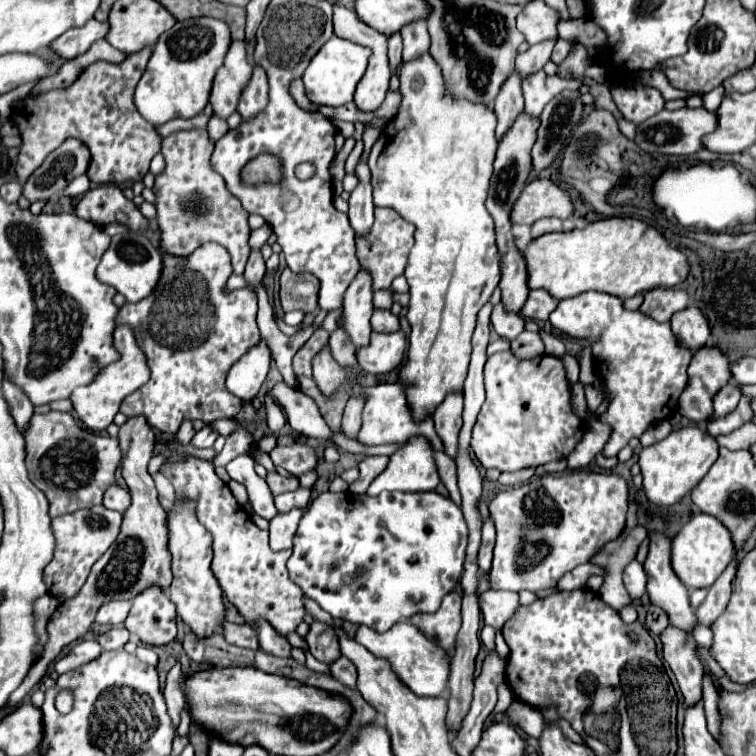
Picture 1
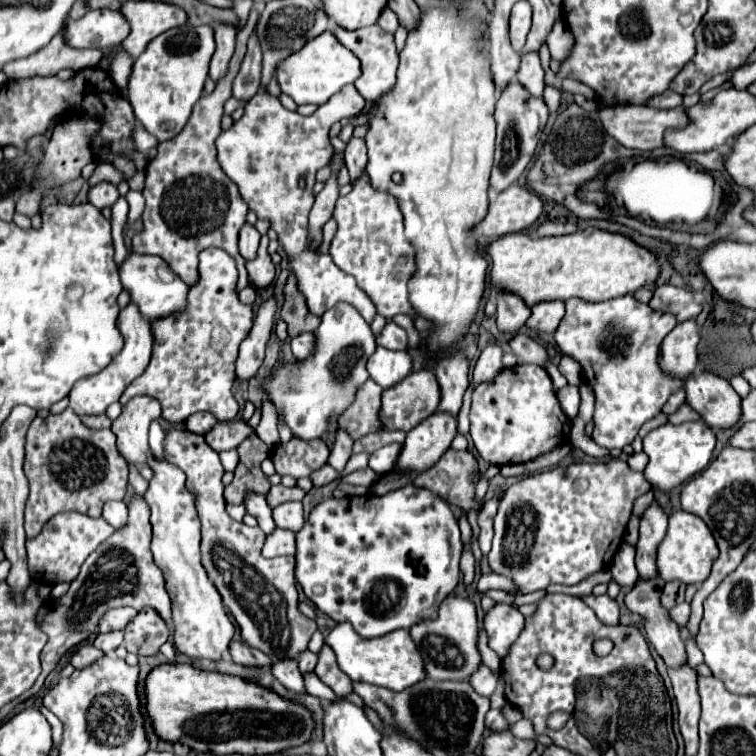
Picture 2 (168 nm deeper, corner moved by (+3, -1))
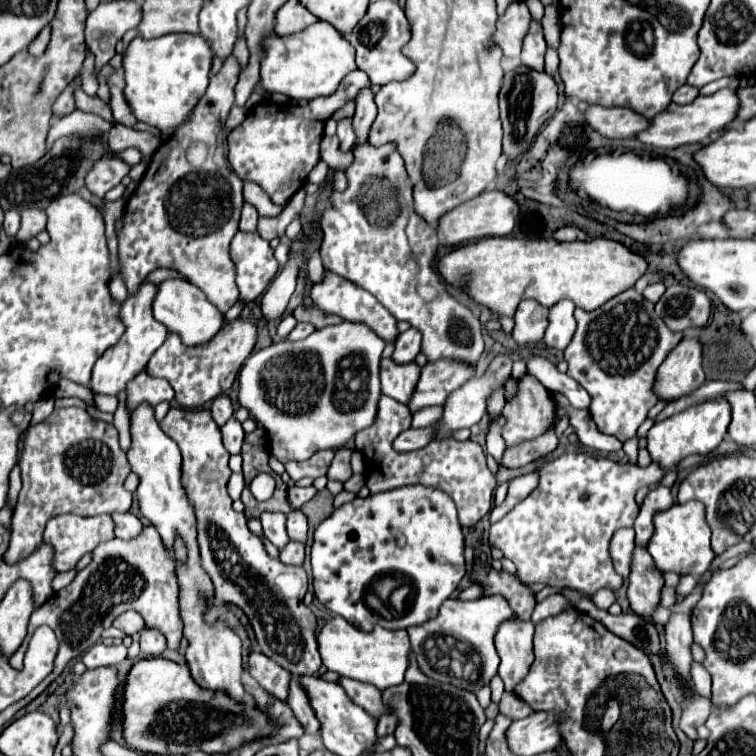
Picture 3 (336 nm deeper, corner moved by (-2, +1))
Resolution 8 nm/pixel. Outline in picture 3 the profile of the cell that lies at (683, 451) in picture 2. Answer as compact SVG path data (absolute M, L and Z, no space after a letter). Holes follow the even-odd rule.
M725 399L707 401L689 407L683 413L673 415L665 421L659 421L647 433L647 449L651 453L651 459L665 471L677 471L677 465L687 455L707 455L715 451L727 433L729 421L731 421L731 409Z

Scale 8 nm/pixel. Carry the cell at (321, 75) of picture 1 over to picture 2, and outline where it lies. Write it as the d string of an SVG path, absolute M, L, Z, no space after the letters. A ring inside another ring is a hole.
M324 31L322 35L310 39L302 49L294 51L294 55L288 55L276 67L276 79L278 79L280 91L290 95L296 101L296 105L304 105L304 103L324 105L344 85L354 83L358 75L360 75L360 61L350 49L346 49L336 39L332 31Z

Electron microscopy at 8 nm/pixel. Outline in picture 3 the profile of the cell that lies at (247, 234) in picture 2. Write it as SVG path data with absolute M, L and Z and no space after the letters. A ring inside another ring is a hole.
M245 203L245 207L243 207L239 229L245 233L257 233L257 211L249 203Z

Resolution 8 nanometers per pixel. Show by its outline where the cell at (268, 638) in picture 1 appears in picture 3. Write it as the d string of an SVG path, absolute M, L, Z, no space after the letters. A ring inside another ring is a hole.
M291 677L291 683L289 683L289 697L287 697L287 703L289 707L293 709L295 717L303 723L305 727L305 733L315 733L319 729L319 721L315 717L315 711L309 703L309 697L307 697L307 691L303 689L303 685L299 683L299 677Z

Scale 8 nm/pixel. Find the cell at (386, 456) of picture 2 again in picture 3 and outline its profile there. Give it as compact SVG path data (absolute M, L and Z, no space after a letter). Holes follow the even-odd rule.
M425 427L425 429L407 429L407 431L403 431L393 441L393 449L397 453L417 451L417 449L423 449L431 439L433 439L433 429L431 427Z

